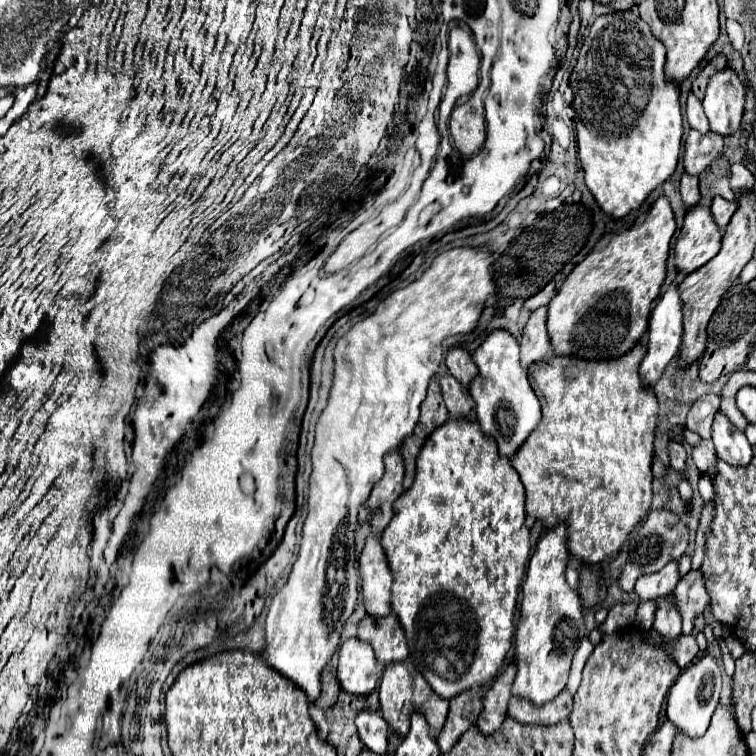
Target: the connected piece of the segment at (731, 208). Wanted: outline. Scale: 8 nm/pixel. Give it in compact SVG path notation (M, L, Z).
M715 198L715 200L711 202L713 218L715 218L715 222L717 222L717 226L719 226L721 230L725 230L725 226L729 224L729 220L731 220L731 216L733 216L735 210L737 210L737 202L729 202L729 200L725 200L725 198Z

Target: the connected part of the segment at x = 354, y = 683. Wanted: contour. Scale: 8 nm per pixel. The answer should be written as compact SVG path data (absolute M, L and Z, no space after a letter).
M349 638L341 644L337 678L345 692L369 696L379 680L379 664L371 646L359 638Z

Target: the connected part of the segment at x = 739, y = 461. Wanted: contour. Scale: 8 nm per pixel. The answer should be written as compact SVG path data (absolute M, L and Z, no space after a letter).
M717 412L715 416L713 442L719 458L733 466L747 466L753 458L753 446L749 444L745 432L731 426L731 420L723 412Z

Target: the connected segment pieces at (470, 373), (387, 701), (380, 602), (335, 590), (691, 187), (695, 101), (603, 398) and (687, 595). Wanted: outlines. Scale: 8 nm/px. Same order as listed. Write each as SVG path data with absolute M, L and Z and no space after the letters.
M453 348L447 354L447 368L451 372L451 376L455 376L463 386L469 386L469 382L475 378L477 374L477 366L471 358L471 354L463 348Z
M391 662L385 666L383 670L383 678L381 678L381 684L379 684L379 702L381 702L381 710L383 710L383 718L385 722L399 734L399 736L405 736L409 732L409 716L413 712L421 712L429 726L431 726L431 732L437 736L445 724L445 718L447 718L447 712L449 712L449 702L439 698L431 686L427 686L425 678L419 674L419 670L415 670L413 664L407 664L407 662Z
M377 534L367 536L359 566L367 614L387 616L391 612L391 568L387 566L387 556Z
M467 246L439 254L421 278L387 296L377 306L377 312L357 322L337 342L335 376L329 402L317 420L315 444L311 450L313 470L309 476L309 512L303 522L299 556L285 586L273 596L265 622L265 652L269 666L293 680L307 694L311 704L315 704L315 700L321 696L321 672L339 646L341 630L347 618L353 614L359 594L359 572L355 556L359 508L367 502L371 488L383 474L383 456L391 450L397 450L403 440L411 436L419 420L419 406L427 394L431 378L435 378L443 360L441 342L447 336L467 334L477 326L477 320L485 308L485 300L489 294L493 294L489 256L489 248Z
M683 174L681 178L681 196L687 208L695 206L699 202L699 178L691 176L691 174Z
M693 92L687 98L687 120L689 120L689 126L697 128L701 134L709 132L709 122L703 110L703 102Z
M635 344L623 358L615 360L583 360L583 358L571 358L571 356L555 356L545 362L535 362L531 364L531 382L533 390L541 400L543 406L543 422L533 430L533 434L527 438L527 442L517 450L513 456L513 466L521 476L521 482L527 490L527 516L533 516L537 520L543 520L547 528L555 526L557 522L567 522L569 524L569 550L573 556L579 556L587 564L599 564L607 556L619 554L623 548L625 540L633 532L633 528L649 514L651 510L651 498L653 498L653 474L651 474L651 462L653 462L653 440L655 440L655 428L657 428L657 412L659 412L659 400L655 398L653 388L643 386L639 382L639 362L643 360L643 354L647 348L643 344Z
M701 568L699 570L689 570L681 580L679 580L679 584L677 584L677 594L673 592L673 596L675 596L675 602L677 602L677 606L679 606L679 610L681 610L681 616L683 616L683 634L687 636L687 634L691 634L691 630L693 630L693 618L695 618L695 614L701 614L707 606L709 606L709 598L707 598L707 586L705 586L705 582L703 582L703 572L701 572Z

